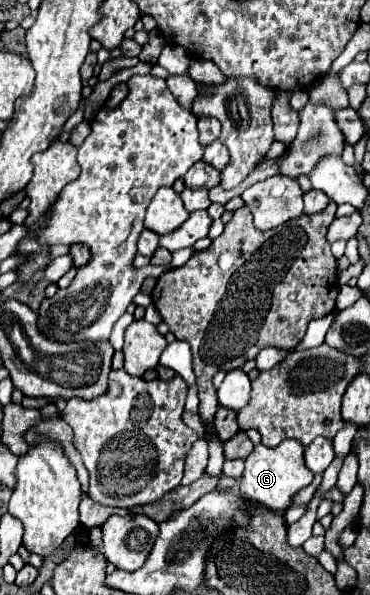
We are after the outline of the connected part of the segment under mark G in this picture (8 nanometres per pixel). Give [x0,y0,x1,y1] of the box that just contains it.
[241,439,313,511]

